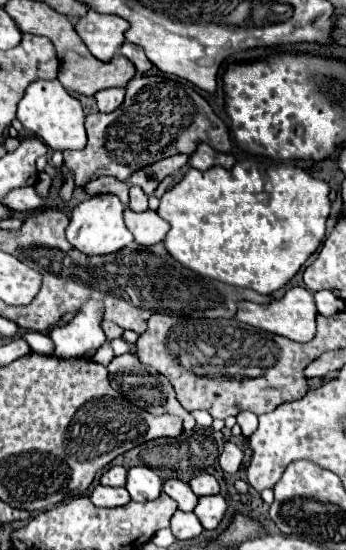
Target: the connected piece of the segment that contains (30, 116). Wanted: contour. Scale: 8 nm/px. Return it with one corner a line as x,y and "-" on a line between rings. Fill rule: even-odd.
34,81
28,85
24,97
18,103
18,119
24,129
38,135
50,149
66,151
66,149
84,149
86,145
86,129
84,129
84,111
78,99
68,95
68,91
54,81

